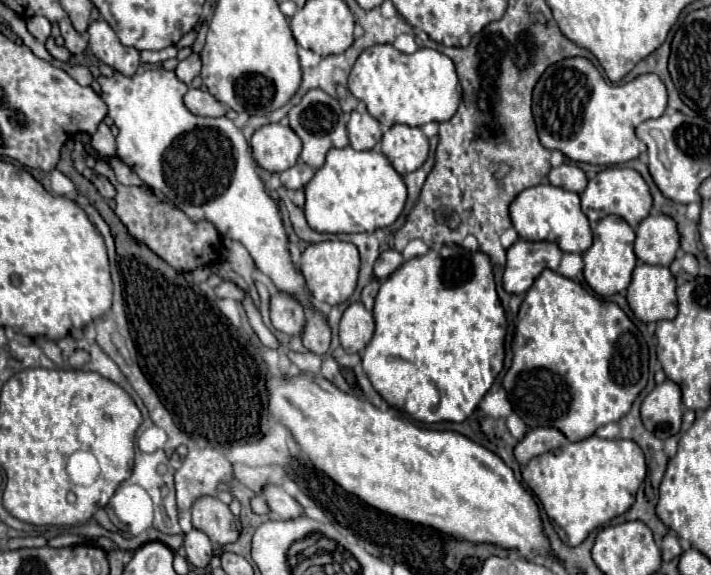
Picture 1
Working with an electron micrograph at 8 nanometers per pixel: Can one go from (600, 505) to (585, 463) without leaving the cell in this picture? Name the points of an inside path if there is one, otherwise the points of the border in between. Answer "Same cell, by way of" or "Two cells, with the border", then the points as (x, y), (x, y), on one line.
Same cell, by way of (592, 484)

